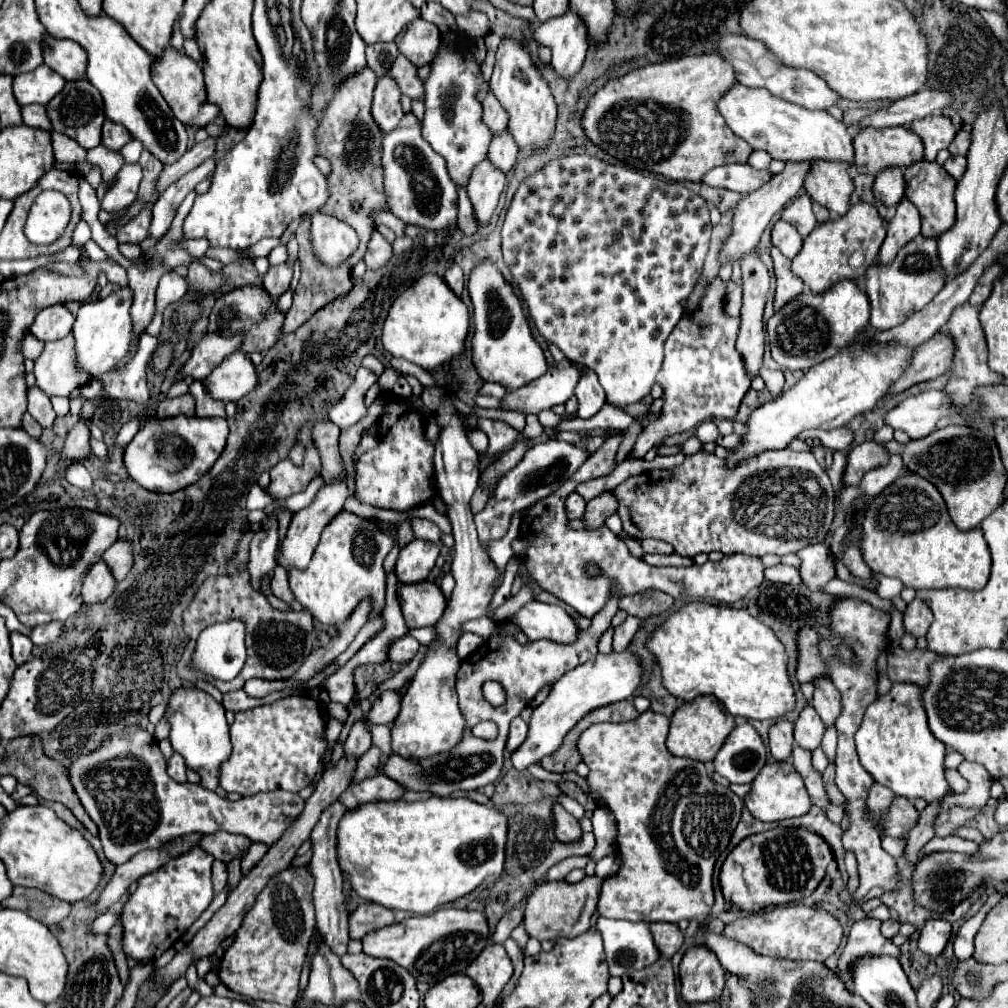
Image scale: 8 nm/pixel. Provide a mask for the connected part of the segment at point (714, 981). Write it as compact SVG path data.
M691 945L679 965L681 997L687 1003L717 999L725 987L727 971L705 945Z

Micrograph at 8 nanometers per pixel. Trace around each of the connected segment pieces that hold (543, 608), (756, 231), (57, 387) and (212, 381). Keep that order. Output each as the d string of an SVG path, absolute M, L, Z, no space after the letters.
M541 601L525 603L513 617L511 623L519 627L529 641L547 639L555 643L571 643L575 639L577 623L557 605L547 605Z
M807 159L807 161L795 161L795 163L785 163L785 169L777 175L773 175L763 187L755 189L753 193L749 193L747 197L739 199L739 203L735 205L735 215L733 215L733 233L727 239L723 253L721 253L721 263L733 263L735 259L741 259L743 251L751 251L751 247L757 247L761 233L765 231L765 227L769 225L769 221L773 219L775 213L779 213L791 199L795 199L803 187L803 179L809 173L811 165L817 159Z
M71 335L45 343L43 353L35 359L33 375L45 395L69 397L73 389L81 387L87 379L75 371L75 351L71 351Z
M241 351L227 355L221 365L217 365L211 375L203 379L203 385L207 387L209 395L221 401L239 401L255 387L255 383L255 367L251 359Z

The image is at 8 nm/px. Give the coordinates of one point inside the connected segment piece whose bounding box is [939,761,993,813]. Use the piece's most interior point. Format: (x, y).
(977, 795)

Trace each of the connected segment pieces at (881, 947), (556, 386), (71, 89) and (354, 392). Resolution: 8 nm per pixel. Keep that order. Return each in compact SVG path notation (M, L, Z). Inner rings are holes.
M865 917L853 923L847 945L839 959L839 977L843 977L847 989L851 989L851 979L847 975L847 963L855 959L855 955L895 955L899 957L899 947L895 947L889 939L885 939L879 931L881 921L873 917Z
M557 365L547 371L547 375L531 381L527 387L505 393L499 409L521 411L523 415L539 413L551 409L553 405L565 403L579 383L579 369L573 365Z
M83 79L83 81L67 83L67 87L59 95L55 95L55 99L51 99L51 103L47 105L47 113L53 123L53 131L65 133L67 137L75 139L81 147L93 149L101 143L101 127L105 121L103 99L89 81Z
M359 367L353 385L347 389L343 399L329 411L329 419L333 423L337 423L341 429L347 429L353 423L361 421L367 415L367 407L363 403L363 397L373 383L377 383L377 377L369 369Z

